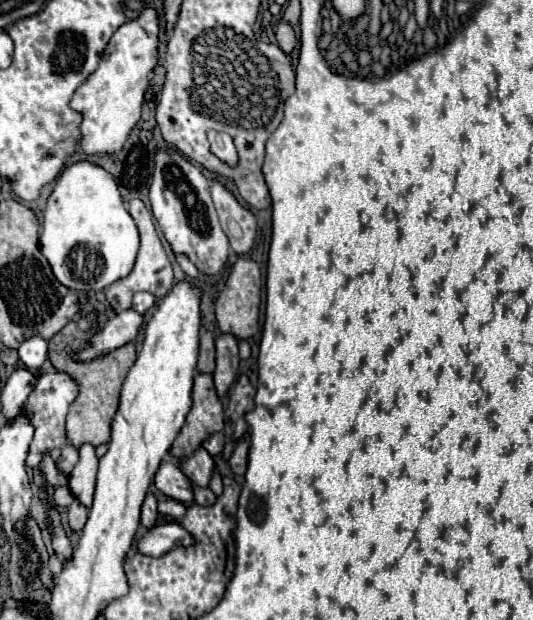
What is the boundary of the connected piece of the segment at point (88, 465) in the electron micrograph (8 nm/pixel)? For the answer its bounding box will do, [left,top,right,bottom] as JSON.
[69,445,97,507]

